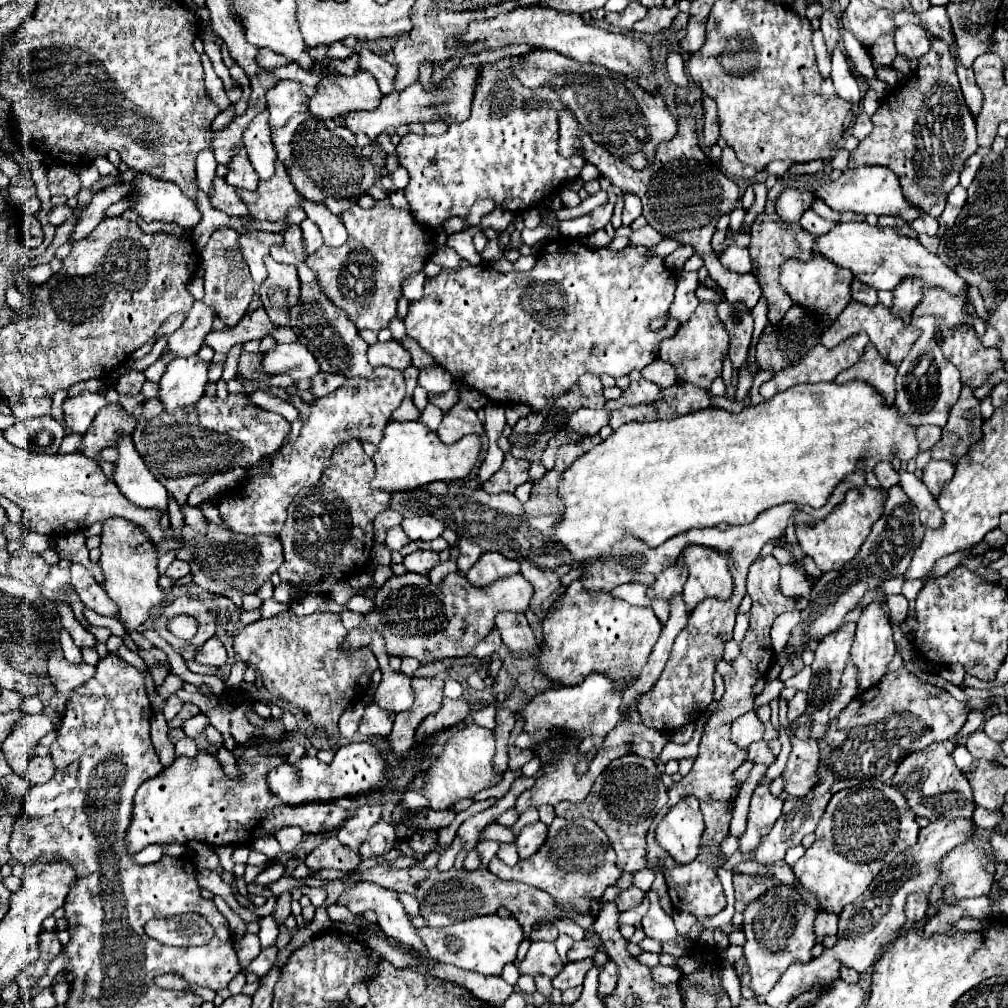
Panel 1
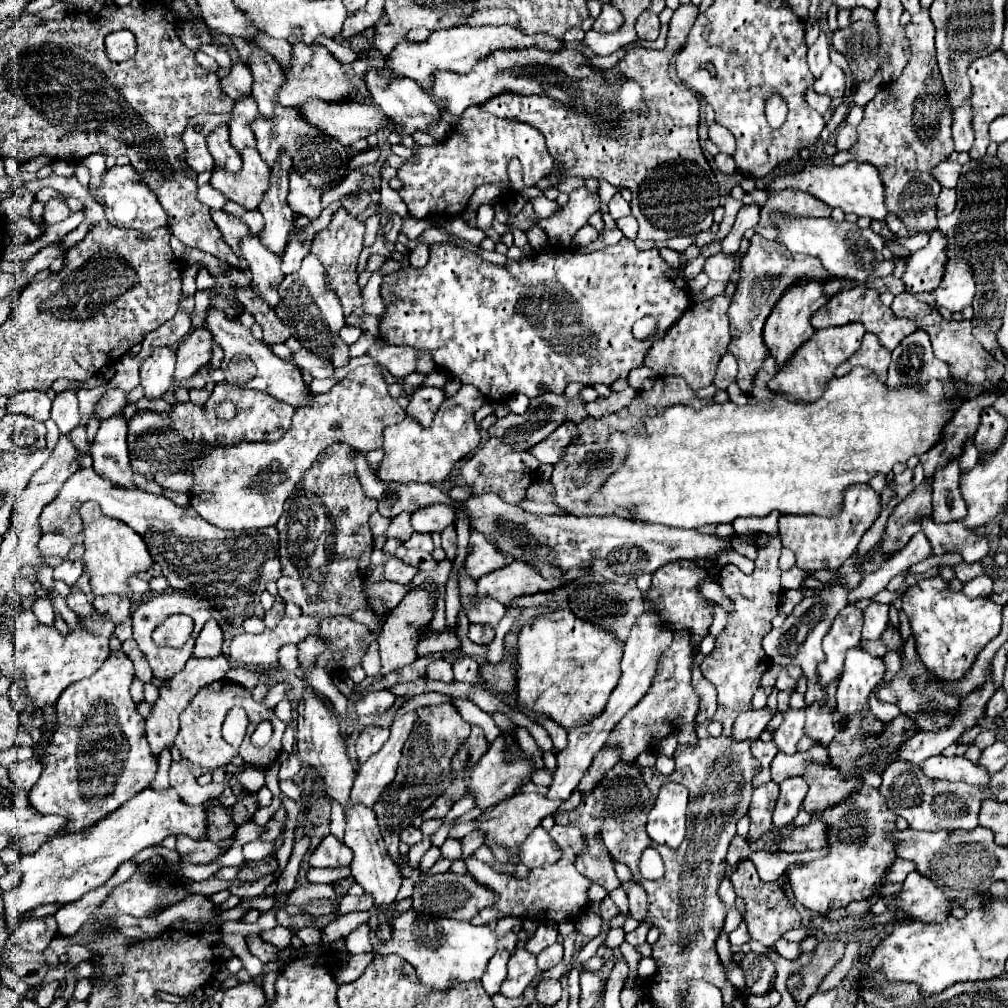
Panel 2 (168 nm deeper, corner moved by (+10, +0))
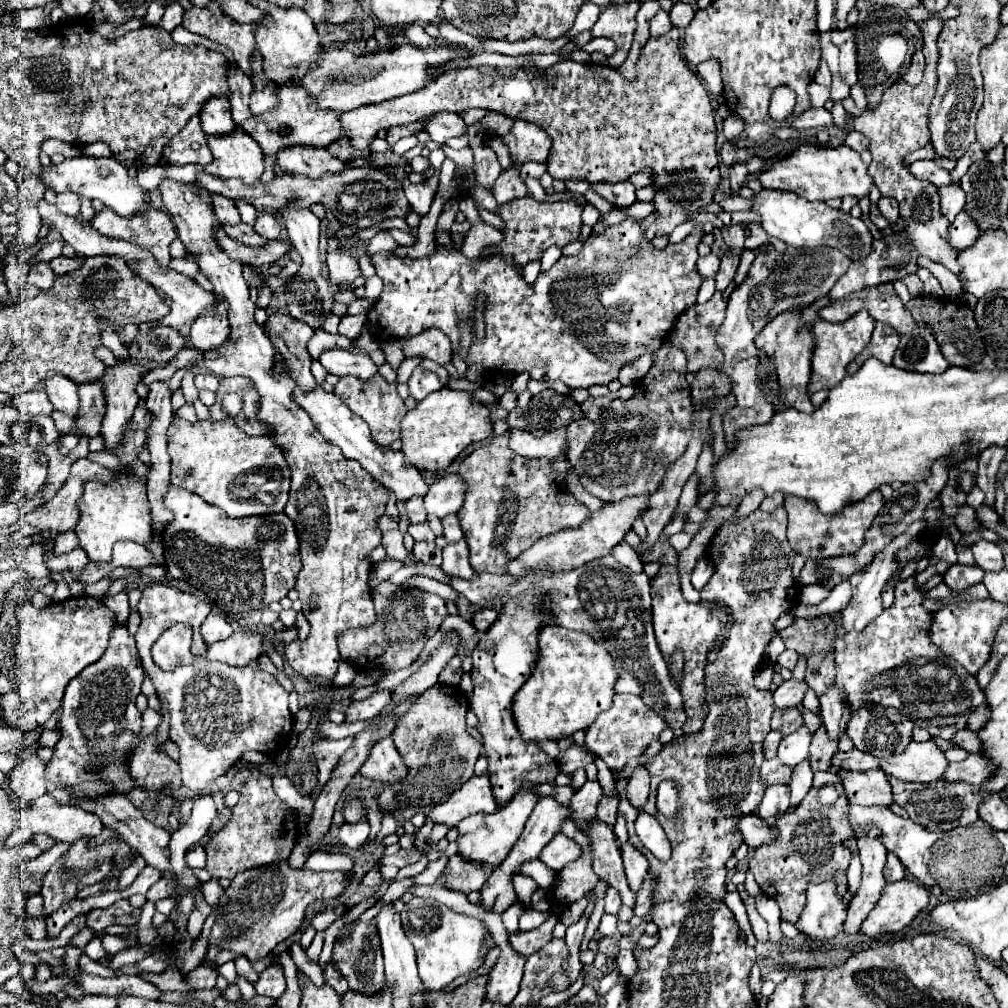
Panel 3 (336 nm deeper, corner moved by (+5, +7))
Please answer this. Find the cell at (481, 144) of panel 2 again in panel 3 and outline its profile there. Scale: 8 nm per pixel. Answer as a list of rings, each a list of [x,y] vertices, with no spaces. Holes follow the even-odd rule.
[[[523,119],[513,121],[511,131],[503,135],[503,143],[509,149],[513,163],[545,163],[551,149],[551,137],[541,127]]]

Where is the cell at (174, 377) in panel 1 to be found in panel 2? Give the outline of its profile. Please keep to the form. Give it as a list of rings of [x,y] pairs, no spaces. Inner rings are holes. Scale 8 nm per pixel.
[[[196,328],[190,336],[186,336],[178,346],[178,362],[174,380],[184,380],[188,376],[194,376],[198,368],[206,366],[212,356],[212,334],[204,328]]]

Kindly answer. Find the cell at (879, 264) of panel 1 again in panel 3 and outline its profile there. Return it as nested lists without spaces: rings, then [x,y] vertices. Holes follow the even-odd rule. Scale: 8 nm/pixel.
[[[763,189],[753,197],[753,211],[761,215],[761,225],[767,235],[781,239],[791,247],[833,247],[851,261],[863,261],[873,251],[873,235],[861,219],[839,209],[827,207],[823,201],[807,201],[795,193],[775,193]]]

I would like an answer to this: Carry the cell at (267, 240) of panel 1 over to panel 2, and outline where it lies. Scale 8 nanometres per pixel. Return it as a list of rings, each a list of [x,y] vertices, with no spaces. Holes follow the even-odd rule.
[[[212,210],[212,220],[216,222],[216,226],[218,226],[218,230],[222,232],[222,238],[224,238],[224,242],[240,256],[240,250],[238,250],[238,242],[240,242],[240,238],[244,238],[244,236],[248,236],[250,234],[250,230],[248,230],[248,226],[246,224],[242,224],[236,216],[230,216],[230,214],[226,214],[224,210]]]

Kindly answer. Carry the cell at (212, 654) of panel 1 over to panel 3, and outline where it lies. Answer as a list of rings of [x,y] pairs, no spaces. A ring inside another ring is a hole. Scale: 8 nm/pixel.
[[[209,613],[207,619],[201,625],[201,635],[203,635],[207,645],[211,645],[215,641],[227,639],[231,633],[233,633],[231,625],[221,615],[217,615],[217,613]]]

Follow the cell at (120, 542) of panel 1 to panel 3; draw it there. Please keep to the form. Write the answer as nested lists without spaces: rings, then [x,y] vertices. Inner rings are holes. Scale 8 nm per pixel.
[[[119,475],[119,481],[115,481],[115,485],[99,485],[95,481],[89,481],[77,507],[81,517],[75,533],[79,535],[79,545],[89,555],[89,561],[111,563],[111,551],[115,541],[129,539],[147,547],[153,539],[145,483],[135,475]]]

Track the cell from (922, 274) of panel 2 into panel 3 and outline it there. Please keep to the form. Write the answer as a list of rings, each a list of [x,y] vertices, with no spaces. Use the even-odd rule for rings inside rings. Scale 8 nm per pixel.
[[[963,211],[949,225],[949,241],[951,241],[949,245],[955,251],[965,251],[967,247],[971,247],[975,243],[977,235],[979,235],[979,229],[975,229],[975,225],[969,225],[969,217]]]

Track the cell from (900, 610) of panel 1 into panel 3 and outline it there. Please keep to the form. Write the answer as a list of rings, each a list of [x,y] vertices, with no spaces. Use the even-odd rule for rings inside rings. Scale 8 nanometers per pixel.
[[[979,539],[971,545],[975,563],[985,571],[999,571],[1003,567],[1003,553],[1001,547],[995,543],[989,543],[985,539]]]

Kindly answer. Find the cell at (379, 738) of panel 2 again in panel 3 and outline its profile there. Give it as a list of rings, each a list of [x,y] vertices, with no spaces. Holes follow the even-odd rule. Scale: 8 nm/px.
[[[383,737],[379,739],[371,751],[367,761],[361,767],[361,775],[365,775],[367,779],[377,779],[383,783],[391,783],[397,781],[399,777],[403,777],[403,773],[407,773],[395,745],[393,745],[393,737]]]

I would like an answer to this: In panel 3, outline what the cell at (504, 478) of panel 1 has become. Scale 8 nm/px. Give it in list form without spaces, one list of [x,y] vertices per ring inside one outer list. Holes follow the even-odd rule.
[[[509,431],[491,437],[465,457],[459,465],[459,475],[467,491],[457,515],[471,549],[471,567],[477,573],[503,573],[503,565],[529,549],[537,539],[563,529],[577,529],[591,515],[565,489],[563,475],[569,467],[565,453],[557,459],[527,459],[513,453],[509,449]]]

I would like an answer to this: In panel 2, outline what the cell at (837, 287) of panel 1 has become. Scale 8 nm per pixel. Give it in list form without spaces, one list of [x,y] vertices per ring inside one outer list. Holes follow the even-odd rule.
[[[804,280],[800,284],[796,284],[794,288],[790,288],[782,298],[780,302],[776,304],[776,308],[772,310],[772,314],[768,316],[766,324],[764,324],[764,344],[770,352],[770,356],[776,360],[776,368],[782,368],[790,356],[794,356],[794,352],[812,338],[814,334],[814,328],[810,324],[810,316],[814,312],[818,312],[822,306],[826,306],[828,298],[824,296],[824,290],[822,290],[824,282],[816,282],[816,280]]]

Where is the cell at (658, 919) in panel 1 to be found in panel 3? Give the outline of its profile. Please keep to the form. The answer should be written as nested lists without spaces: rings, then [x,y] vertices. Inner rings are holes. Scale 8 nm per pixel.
[[[627,843],[623,849],[621,849],[621,855],[623,855],[623,863],[625,863],[625,875],[627,875],[627,881],[629,881],[629,887],[631,891],[637,895],[639,889],[641,889],[641,883],[649,871],[649,863],[645,859],[645,855],[641,851],[637,851],[631,843]]]

